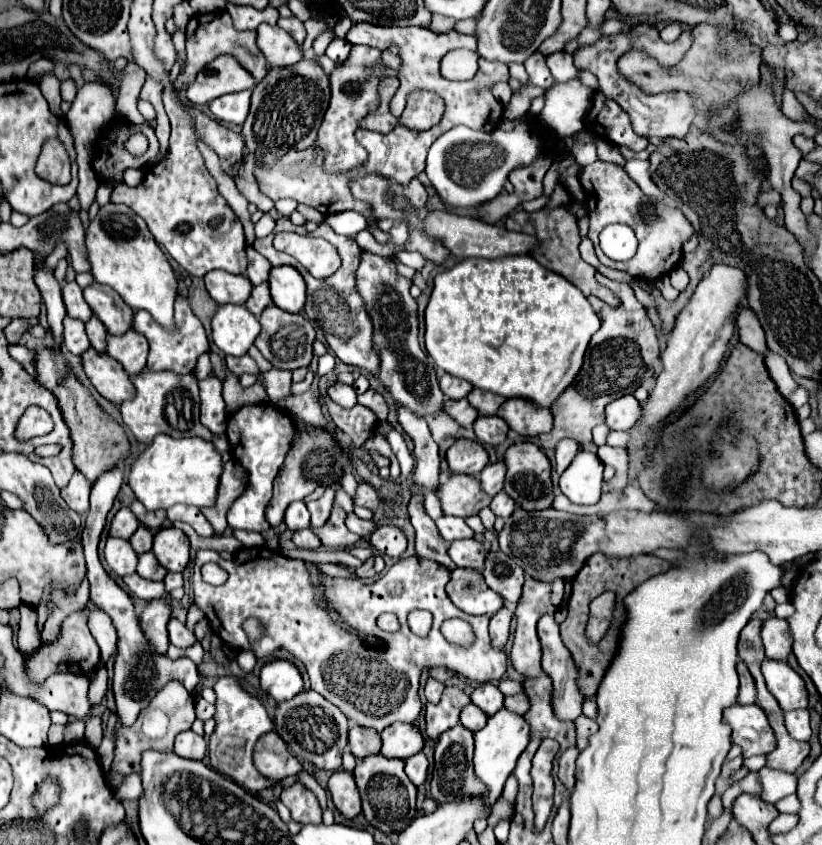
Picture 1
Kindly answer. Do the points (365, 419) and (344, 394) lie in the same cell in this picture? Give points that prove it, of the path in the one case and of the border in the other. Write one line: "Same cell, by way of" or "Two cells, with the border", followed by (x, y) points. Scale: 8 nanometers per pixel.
Two cells, with the border (328, 396), (331, 397), (332, 401), (338, 402), (338, 405), (341, 405), (346, 409), (351, 409), (352, 407), (355, 407), (358, 404)

